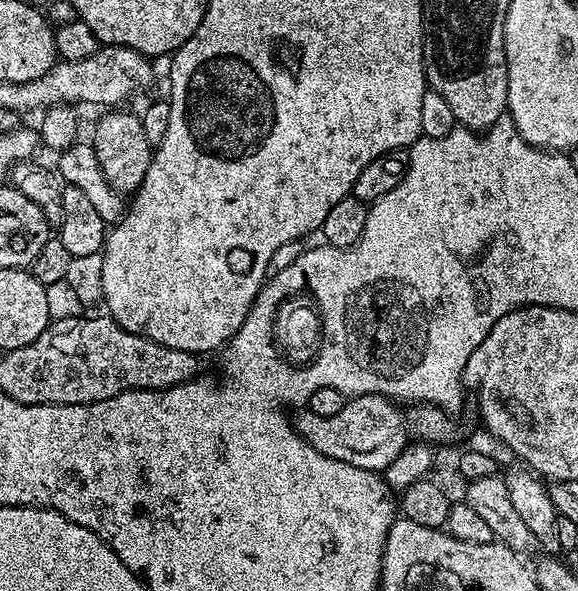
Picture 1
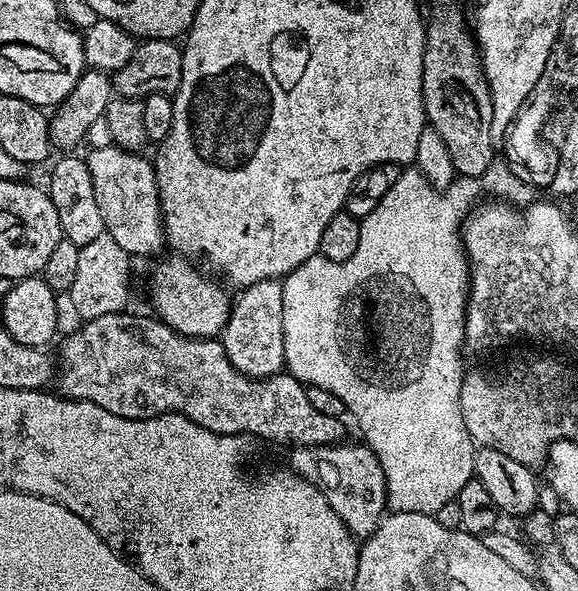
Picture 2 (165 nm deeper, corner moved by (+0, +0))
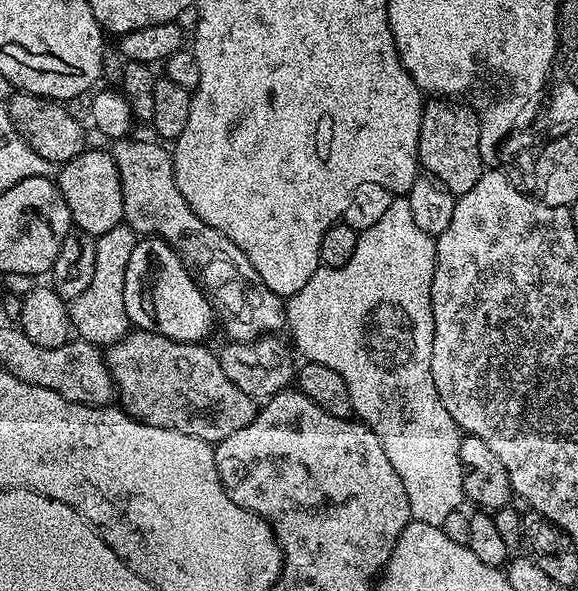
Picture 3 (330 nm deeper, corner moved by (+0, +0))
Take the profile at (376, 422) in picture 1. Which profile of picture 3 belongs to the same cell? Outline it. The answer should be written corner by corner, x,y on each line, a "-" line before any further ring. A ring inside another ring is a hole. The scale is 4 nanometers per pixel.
139,330
129,331
115,344
107,345
106,359
112,381
116,383
119,407
144,424
178,430
178,434
191,434
213,446
230,438
230,434
242,430
242,426
250,426
258,411
257,401
234,386
234,382
230,382
222,370
219,355
215,351
212,353
208,346
204,342
178,342

